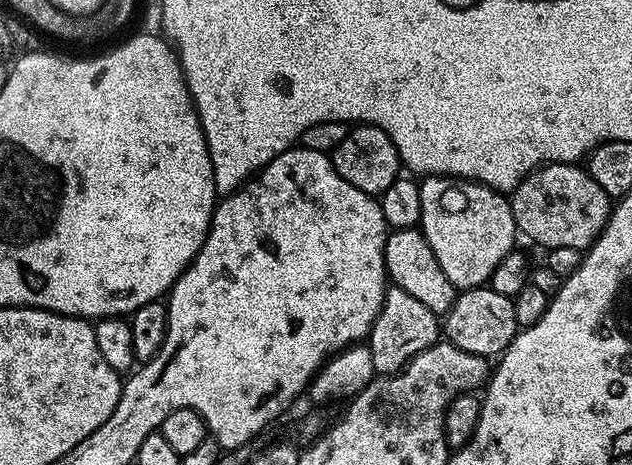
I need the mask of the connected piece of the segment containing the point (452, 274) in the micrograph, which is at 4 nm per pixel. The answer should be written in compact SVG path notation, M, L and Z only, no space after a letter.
M426 176L421 185L421 233L427 238L431 250L435 250L435 258L439 258L439 266L443 266L443 274L451 278L453 287L458 290L479 288L490 283L499 266L509 252L514 251L519 231L512 214L510 201L502 193L478 184L476 180L454 178L452 176Z

